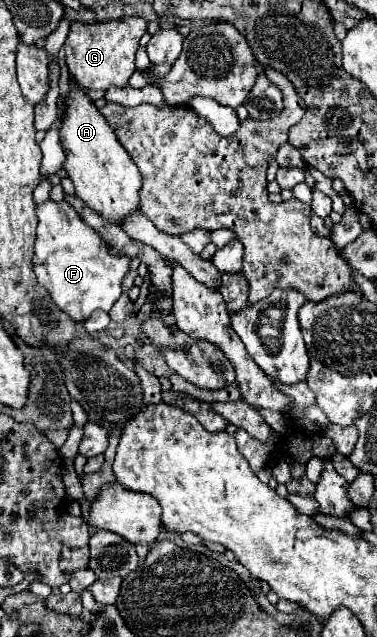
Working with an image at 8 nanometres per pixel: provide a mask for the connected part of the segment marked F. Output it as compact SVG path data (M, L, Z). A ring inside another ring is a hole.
M45 201L37 205L37 217L39 225L33 255L37 283L49 291L55 305L71 315L73 321L81 323L97 309L109 311L123 293L121 281L129 271L129 257L111 255L103 239L79 219L67 201Z

